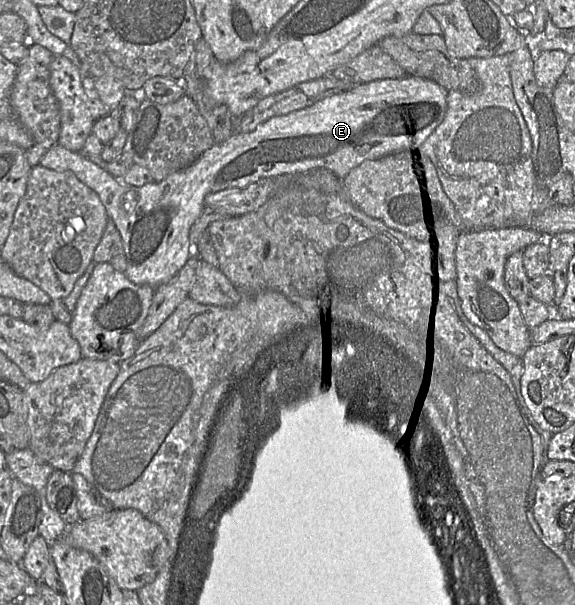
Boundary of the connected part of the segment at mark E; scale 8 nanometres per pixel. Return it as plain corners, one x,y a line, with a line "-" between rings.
410,75
356,85
347,91
325,97
304,109
274,117
252,132
234,133
226,141
215,143
190,166
170,174
160,182
141,187
122,183
120,179
89,161
81,153
70,151
59,143
46,151
39,165
55,171
71,171
97,193
109,220
121,235
123,254
128,262
125,275
136,284
150,285
155,289
171,280
194,253
189,239
190,229
205,208
204,200
210,193
244,188
265,178
293,177
317,169
326,169
344,178
365,161
419,150
419,146
443,121
447,111
447,96
448,91
436,82

